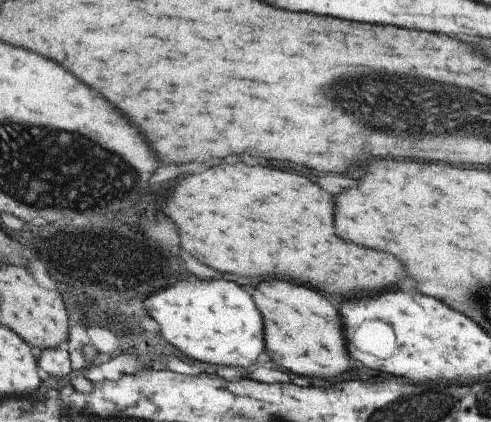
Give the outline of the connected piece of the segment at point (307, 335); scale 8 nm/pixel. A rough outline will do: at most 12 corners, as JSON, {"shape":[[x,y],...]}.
{"shape":[[260,282],[266,354],[288,372],[350,372],[338,310],[318,292]]}

